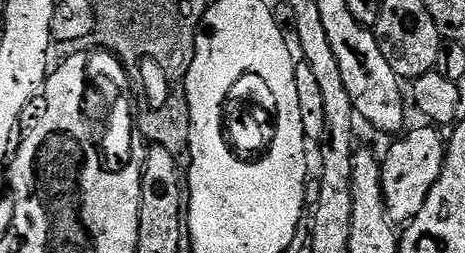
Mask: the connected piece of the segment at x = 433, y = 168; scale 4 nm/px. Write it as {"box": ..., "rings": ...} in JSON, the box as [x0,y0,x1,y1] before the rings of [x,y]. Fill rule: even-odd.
{"box":[379,126,444,225],"rings":[[[424,126],[415,127],[411,132],[408,130],[406,134],[399,137],[404,139],[396,138],[394,140],[396,143],[388,149],[387,156],[382,156],[381,159],[379,180],[383,183],[383,206],[388,216],[399,225],[406,224],[418,211],[443,168],[444,136],[439,136],[434,126]]]}

